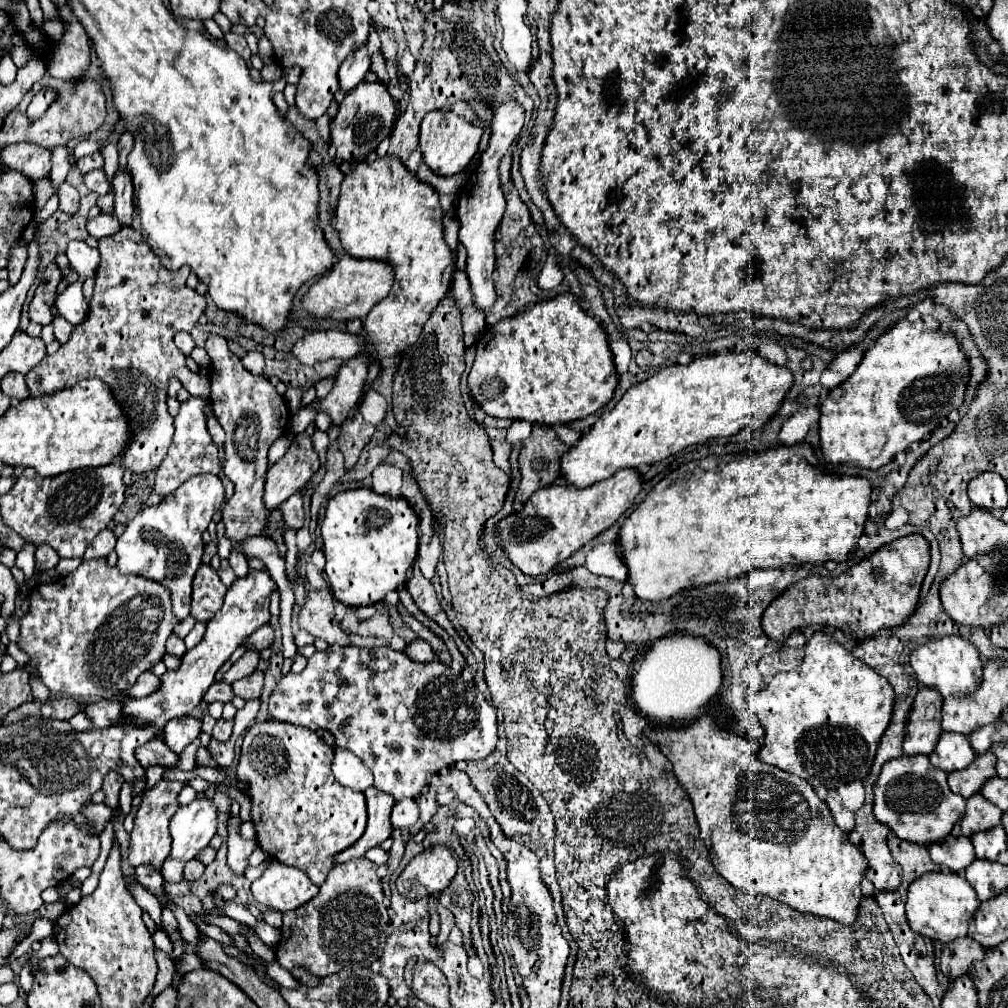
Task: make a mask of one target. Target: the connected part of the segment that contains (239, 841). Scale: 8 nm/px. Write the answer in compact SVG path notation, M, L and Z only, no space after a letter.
M228 814L228 866L236 874L244 874L248 868L248 858L250 854L258 848L256 840L244 840L240 836L240 816Z

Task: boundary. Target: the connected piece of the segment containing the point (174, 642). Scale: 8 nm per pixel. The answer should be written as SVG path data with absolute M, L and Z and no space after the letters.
M172 634L166 642L166 654L172 654L172 656L178 656L182 658L182 654L186 652L186 646L184 646L184 640L180 640L176 634Z

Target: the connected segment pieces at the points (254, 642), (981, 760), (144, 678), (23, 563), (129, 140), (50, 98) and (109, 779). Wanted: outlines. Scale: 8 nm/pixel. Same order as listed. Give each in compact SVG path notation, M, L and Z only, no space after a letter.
M264 624L262 628L258 628L258 630L246 640L246 644L254 646L256 650L264 650L264 648L270 646L272 638L274 638L274 630L272 630L268 624Z
M986 752L982 756L976 756L976 760L966 770L958 770L954 774L948 774L948 784L954 794L970 798L976 792L980 792L980 788L984 786L984 782L988 778L994 778L994 776L996 776L994 754Z
M146 672L146 674L138 676L138 682L134 682L134 686L130 686L130 690L126 690L126 694L132 698L142 698L146 694L152 694L152 690L156 690L158 686L160 686L160 678L154 676L152 672Z
M26 543L23 549L16 555L15 566L23 570L27 579L31 579L34 575L35 551L35 545L32 543Z
M128 132L120 136L120 142L118 142L118 152L120 152L120 166L126 166L126 156L130 154L130 150L132 150L132 144L134 144L134 136L130 136Z
M42 88L42 90L32 98L32 102L30 102L28 110L26 110L30 122L38 120L38 118L50 108L50 104L52 104L54 100L56 100L56 92L54 92L52 88Z
M110 770L104 778L104 784L102 784L102 790L106 794L104 798L104 804L110 806L112 810L118 808L118 796L120 796L120 788L124 784L124 778L120 774L114 774L114 770Z

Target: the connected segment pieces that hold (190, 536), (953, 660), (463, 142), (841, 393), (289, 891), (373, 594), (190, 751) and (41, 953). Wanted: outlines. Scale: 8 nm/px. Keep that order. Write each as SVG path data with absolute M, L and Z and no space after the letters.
M202 474L184 482L176 492L168 494L158 506L146 506L128 522L124 534L116 542L118 570L122 574L140 574L148 580L162 582L172 592L174 614L184 620L190 614L192 580L202 558L202 532L212 516L224 504L226 494L218 476Z
M944 636L940 640L930 640L922 644L912 652L910 666L922 686L940 692L944 698L958 696L958 694L962 696L972 694L982 682L982 668L984 668L980 660L980 652L966 638L958 638L958 636Z
M452 110L428 112L420 124L420 150L424 162L440 176L454 176L462 172L474 158L480 144L480 136L480 128L472 126L468 120L464 120L464 116L456 116Z
M922 320L898 322L880 336L870 348L856 372L834 388L820 404L820 442L822 454L832 464L848 464L860 468L880 468L894 460L898 452L906 452L910 444L924 440L934 428L948 418L948 410L958 410L964 402L970 380L968 356L962 352L956 334L950 330L930 330Z
M274 860L266 872L252 882L252 894L256 902L288 912L312 900L318 894L318 888L302 870Z
M356 488L338 492L328 500L326 516L320 526L326 556L326 576L332 584L332 594L346 606L370 606L382 602L388 592L406 584L406 574L418 554L418 516L404 498L376 494L372 488Z
M197 738L188 745L181 754L179 754L179 762L176 765L177 768L184 771L191 771L195 769L195 758L198 748L201 746L200 739Z
M48 934L46 938L42 938L42 948L38 952L34 952L32 958L46 958L46 956L52 956L52 954L58 954L58 944L54 942L54 936Z

